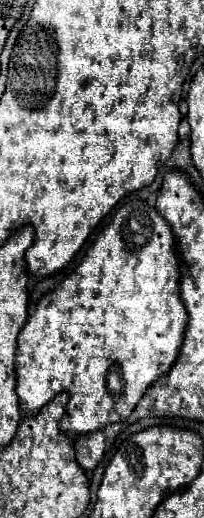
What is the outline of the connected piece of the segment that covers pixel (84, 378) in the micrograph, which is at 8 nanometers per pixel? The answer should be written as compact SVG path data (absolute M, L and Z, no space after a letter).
M138 198L120 206L116 210L116 214L112 216L110 224L96 236L92 246L86 250L82 262L54 290L46 292L38 300L34 314L28 318L26 326L22 328L22 332L18 336L18 358L16 358L18 386L16 386L16 392L18 392L20 404L24 406L24 412L28 416L32 416L44 404L48 404L56 394L60 394L62 390L68 390L70 400L66 404L66 414L62 416L62 430L70 432L70 436L96 432L110 422L120 422L120 420L128 418L130 412L134 410L134 406L138 404L138 400L144 396L144 390L150 386L150 382L154 382L158 376L166 374L170 370L170 366L174 364L178 352L180 352L188 316L186 316L186 308L182 308L182 298L178 296L178 268L180 268L180 260L178 260L176 250L174 250L174 234L170 232L170 224L166 224L166 220L162 220L158 210L154 206L150 206L146 200L138 200Z

